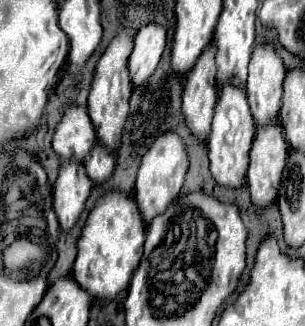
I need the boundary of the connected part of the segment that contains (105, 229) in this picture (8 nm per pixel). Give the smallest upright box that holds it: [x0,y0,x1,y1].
[73,191,145,301]

